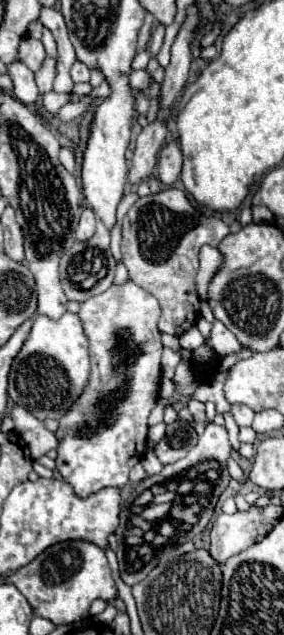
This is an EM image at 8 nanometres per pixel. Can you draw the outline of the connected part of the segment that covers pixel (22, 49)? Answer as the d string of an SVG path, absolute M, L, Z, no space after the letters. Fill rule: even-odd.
M25 39L19 43L19 59L31 69L39 71L45 61L45 49L39 39Z

